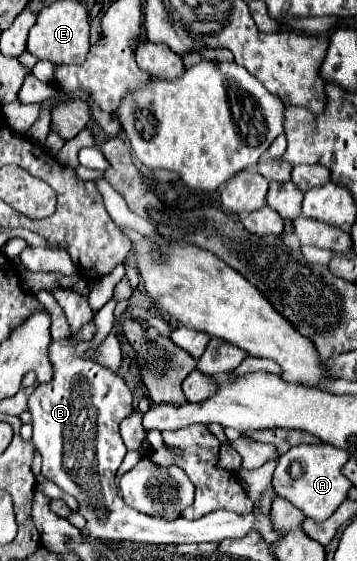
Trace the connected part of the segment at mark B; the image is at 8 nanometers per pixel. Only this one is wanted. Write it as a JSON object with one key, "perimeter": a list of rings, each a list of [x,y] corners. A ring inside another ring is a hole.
{"perimeter":[[[112,298],[104,308],[94,312],[94,336],[90,340],[74,340],[66,336],[52,340],[48,358],[52,362],[52,380],[38,384],[28,398],[32,412],[32,442],[42,454],[42,474],[56,482],[62,490],[78,500],[78,512],[86,518],[88,538],[102,542],[140,542],[140,544],[192,544],[192,542],[220,542],[224,538],[240,538],[250,530],[264,534],[266,542],[272,544],[278,534],[270,526],[270,502],[274,490],[268,490],[260,500],[258,514],[238,516],[234,512],[210,512],[198,520],[164,520],[140,514],[128,508],[118,496],[116,470],[122,464],[126,446],[120,438],[118,424],[132,414],[132,392],[128,384],[110,368],[86,358],[88,350],[96,350],[114,326],[114,308],[117,301]]]}

